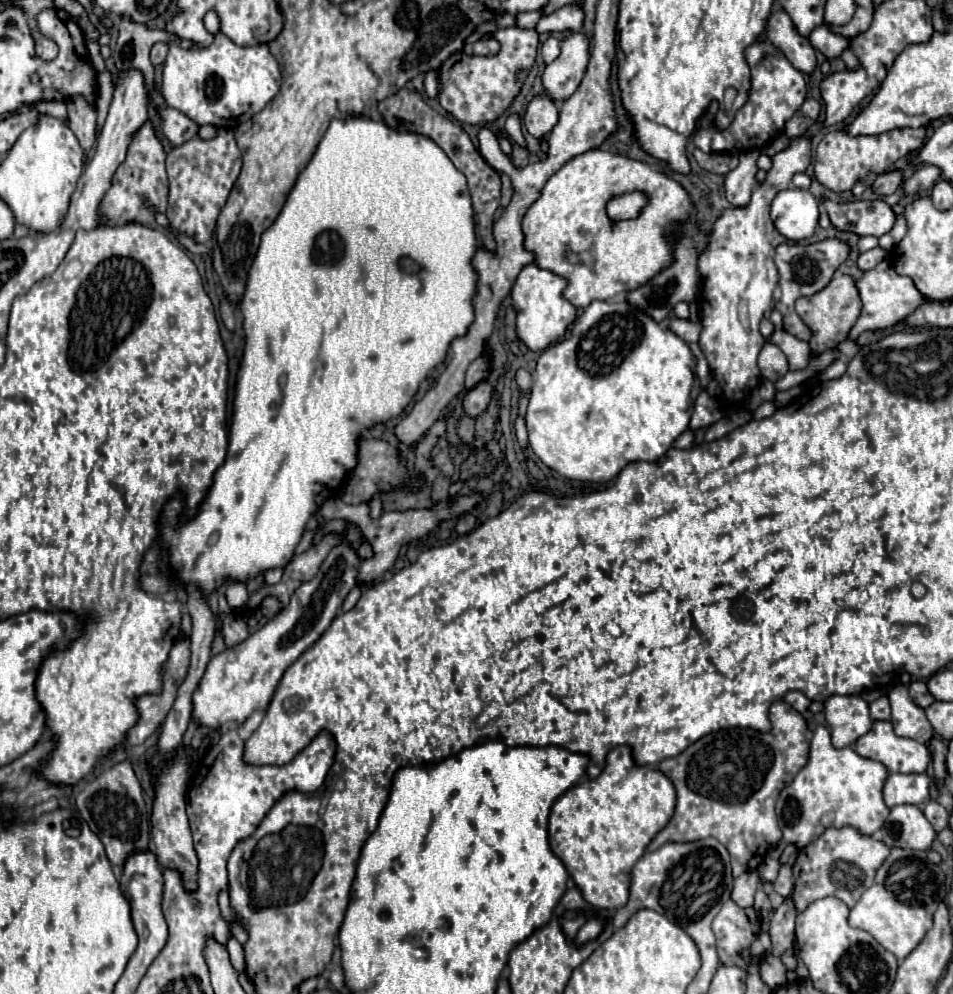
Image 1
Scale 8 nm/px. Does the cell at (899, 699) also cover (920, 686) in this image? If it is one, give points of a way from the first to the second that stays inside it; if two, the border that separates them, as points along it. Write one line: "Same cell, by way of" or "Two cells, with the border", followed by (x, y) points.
Two cells, with the border (907, 686), (912, 701), (914, 701), (916, 705), (923, 707), (925, 710)

